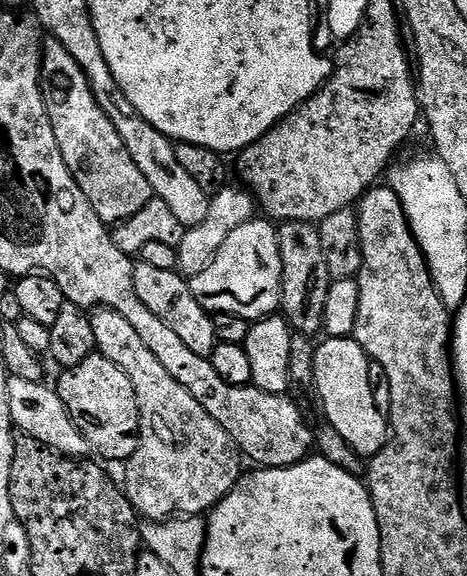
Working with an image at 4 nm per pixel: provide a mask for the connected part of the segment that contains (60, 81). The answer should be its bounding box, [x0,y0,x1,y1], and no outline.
[41,39,154,227]

